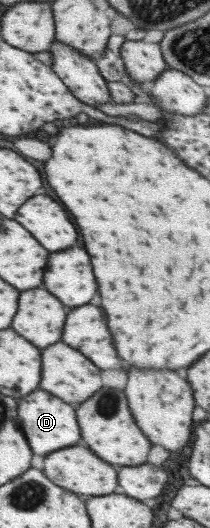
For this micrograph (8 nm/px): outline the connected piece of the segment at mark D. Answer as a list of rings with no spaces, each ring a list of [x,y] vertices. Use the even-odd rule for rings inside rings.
[[[35,390],[35,392],[23,396],[17,402],[17,418],[21,422],[23,434],[25,434],[27,444],[29,444],[33,454],[45,456],[45,454],[49,454],[53,450],[73,446],[79,440],[79,428],[77,428],[77,422],[75,422],[75,410],[69,404],[61,402],[59,398],[43,392],[43,390]]]

